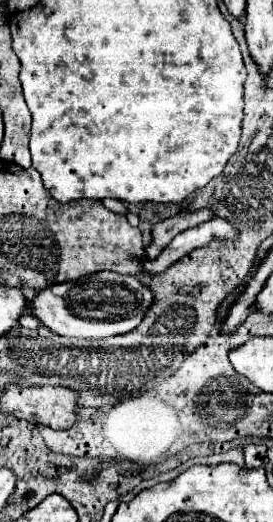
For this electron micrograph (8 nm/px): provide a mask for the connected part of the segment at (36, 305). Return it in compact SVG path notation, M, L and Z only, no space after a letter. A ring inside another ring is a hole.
M99 271L77 281L55 283L39 291L29 303L29 313L37 317L41 325L45 325L57 335L89 341L89 339L109 339L135 329L151 303L153 293L149 291L149 287L141 285L137 277Z

